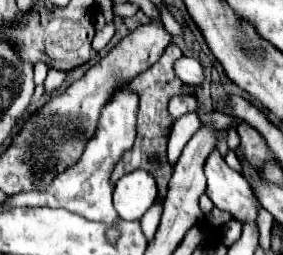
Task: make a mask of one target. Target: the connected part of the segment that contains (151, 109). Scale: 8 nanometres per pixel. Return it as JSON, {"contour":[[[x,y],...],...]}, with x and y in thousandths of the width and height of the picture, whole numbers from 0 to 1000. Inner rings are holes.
{"contour":[[[601,173],[594,188],[587,188],[587,204],[565,220],[565,235],[544,251],[544,259],[530,259],[516,282],[502,282],[502,290],[488,290],[466,322],[459,322],[459,353],[488,353],[488,376],[495,376],[495,431],[488,431],[488,533],[481,533],[481,557],[473,557],[473,573],[459,580],[459,588],[445,588],[438,604],[431,604],[431,620],[410,635],[410,651],[403,651],[403,675],[396,675],[396,722],[410,722],[417,714],[417,698],[431,698],[431,690],[445,690],[452,675],[466,675],[466,667],[488,667],[488,659],[509,659],[509,667],[544,667],[537,682],[551,682],[551,722],[558,722],[558,776],[565,776],[565,792],[580,792],[580,776],[587,776],[587,737],[594,737],[594,706],[601,706],[601,690],[608,690],[608,651],[601,651],[601,635],[594,635],[594,620],[587,620],[587,557],[594,557],[594,525],[601,525],[601,510],[608,510],[608,486],[615,486],[615,463],[601,455],[601,439],[594,439],[594,400],[601,400],[601,384],[608,376],[629,376],[629,369],[650,369],[643,361],[643,314],[622,298],[622,282],[615,282],[615,243],[622,235],[636,235],[650,212],[643,212],[643,196],[629,188],[629,180],[615,180],[615,173]],[[530,620],[558,620],[558,627],[572,627],[572,651],[565,659],[544,659],[523,627]]]}

